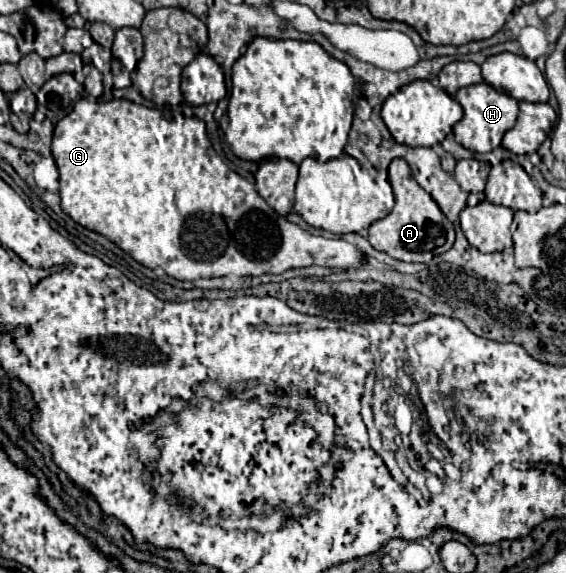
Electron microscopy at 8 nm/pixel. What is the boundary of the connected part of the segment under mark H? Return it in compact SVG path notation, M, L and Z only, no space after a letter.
M479 82L479 84L471 84L461 88L455 94L455 100L461 104L463 108L463 118L453 126L453 134L455 134L455 142L465 146L467 150L473 152L491 152L501 144L501 138L507 130L511 130L515 126L517 120L517 100L511 98L505 92L497 92L493 86Z

